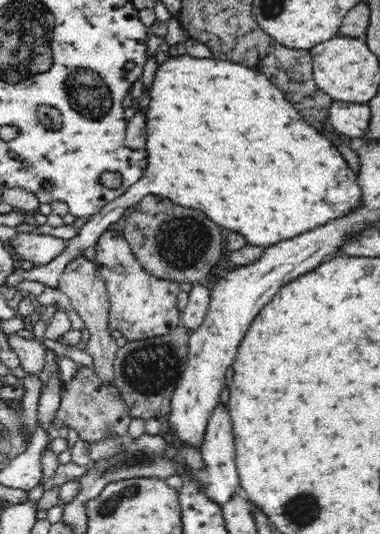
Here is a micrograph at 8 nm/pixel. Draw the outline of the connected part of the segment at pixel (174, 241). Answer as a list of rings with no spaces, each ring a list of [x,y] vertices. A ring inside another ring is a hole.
[[[148,194],[136,203],[134,212],[126,219],[123,232],[126,240],[132,246],[132,252],[136,254],[136,258],[148,273],[160,279],[174,280],[179,283],[200,283],[226,252],[224,247],[226,231],[224,229],[220,229],[214,221],[210,221],[198,209],[176,205],[165,197],[154,194]]]

